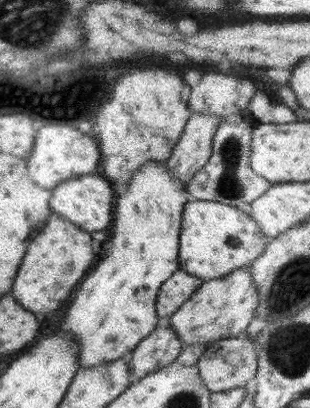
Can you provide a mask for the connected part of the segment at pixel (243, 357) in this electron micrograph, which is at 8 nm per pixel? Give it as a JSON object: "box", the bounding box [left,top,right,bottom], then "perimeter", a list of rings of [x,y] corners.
{"box":[196,336,258,392],"perimeter":[[[247,336],[228,337],[211,342],[196,363],[200,377],[211,392],[244,388],[257,372],[258,354],[253,338]]]}

